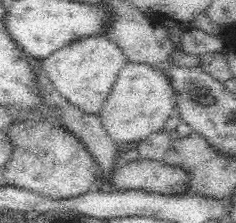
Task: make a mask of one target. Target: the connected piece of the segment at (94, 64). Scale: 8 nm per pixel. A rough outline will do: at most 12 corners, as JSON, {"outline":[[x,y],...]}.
{"outline":[[103,35],[41,60],[59,94],[95,114],[128,63]]}

